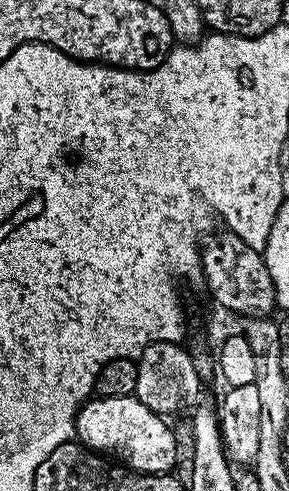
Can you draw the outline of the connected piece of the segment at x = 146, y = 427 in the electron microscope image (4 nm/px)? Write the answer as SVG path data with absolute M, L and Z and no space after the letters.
M97 396L85 401L77 415L76 439L90 452L96 452L134 472L169 474L179 459L177 436L162 417L153 413L136 396L107 398Z

